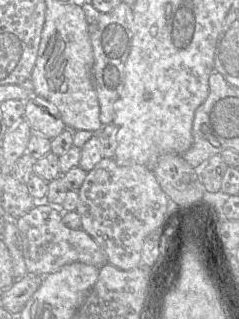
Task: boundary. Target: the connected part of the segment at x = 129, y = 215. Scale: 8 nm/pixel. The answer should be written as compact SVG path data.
M103 158L87 173L78 190L79 203L76 212L80 215L82 227L101 247L107 262L122 270L130 270L141 263L141 251L145 238L161 224L172 207L172 203L159 185L152 169L135 164L122 166L115 159Z

